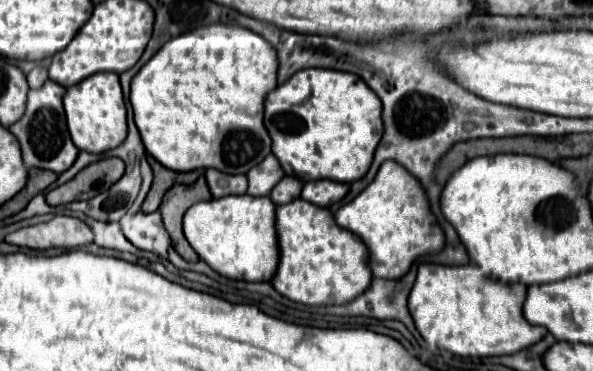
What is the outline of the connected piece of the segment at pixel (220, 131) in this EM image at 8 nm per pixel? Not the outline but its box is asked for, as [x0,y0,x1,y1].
[130,24,276,174]

